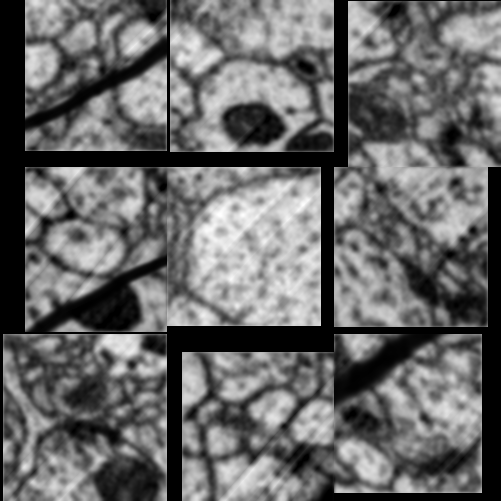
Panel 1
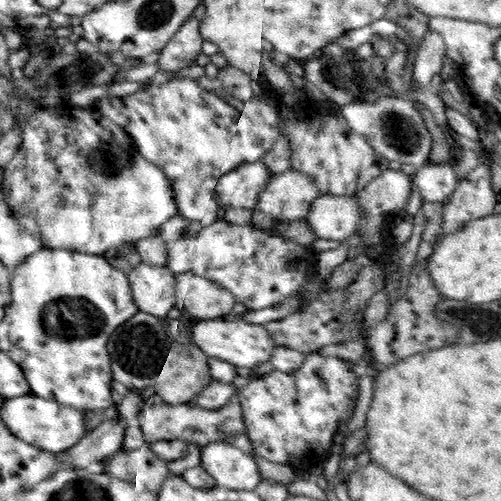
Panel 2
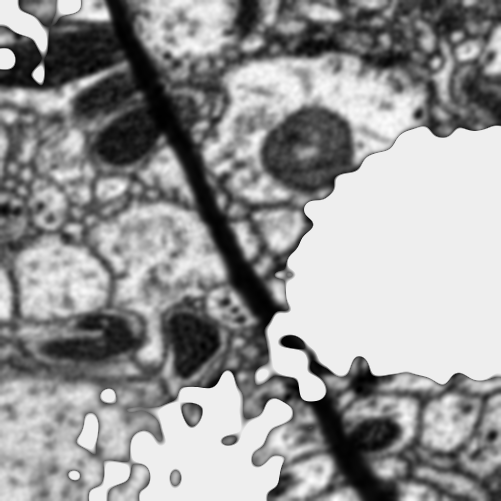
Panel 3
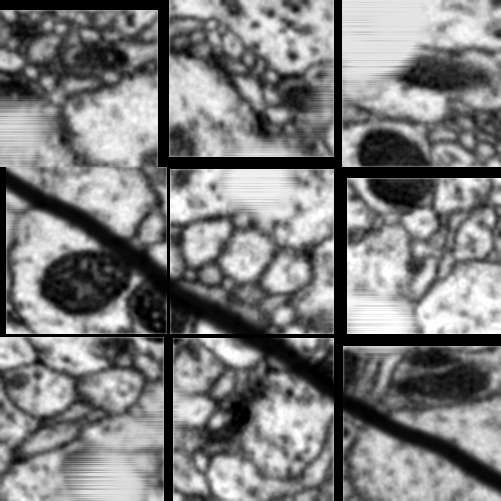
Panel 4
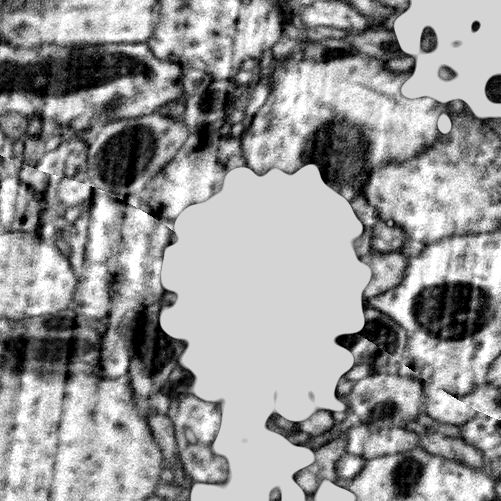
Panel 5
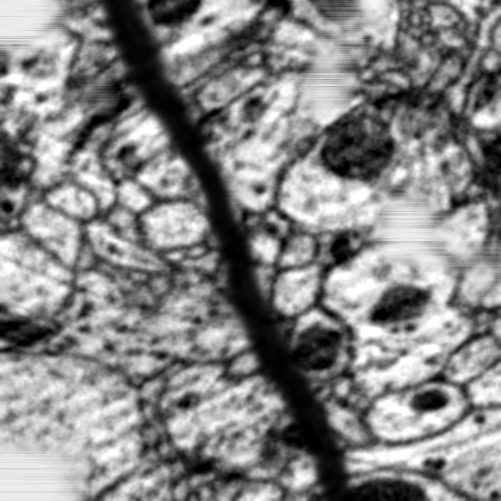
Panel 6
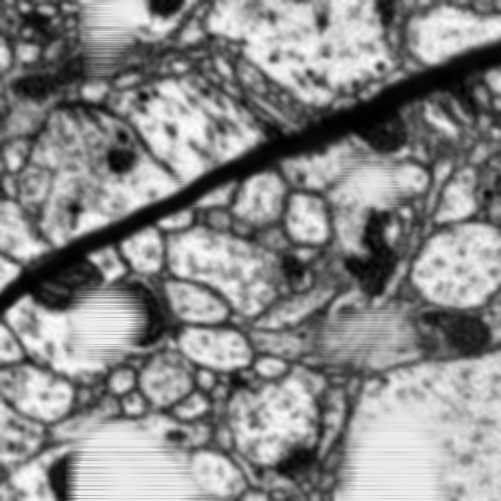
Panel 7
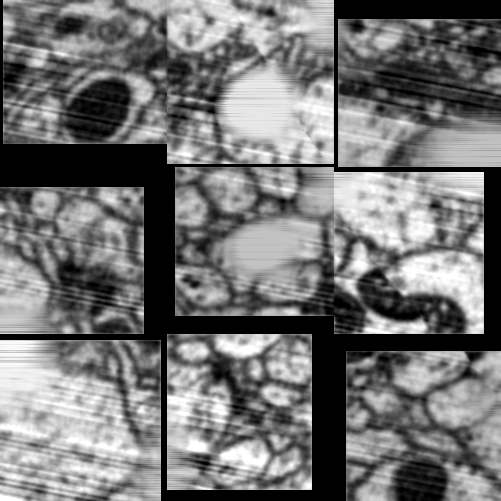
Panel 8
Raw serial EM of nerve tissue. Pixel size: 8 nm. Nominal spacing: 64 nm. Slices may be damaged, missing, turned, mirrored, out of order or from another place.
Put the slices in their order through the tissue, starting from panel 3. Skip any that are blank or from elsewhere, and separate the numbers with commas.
3, 5, 4, 8, 7, 2, 1, 6

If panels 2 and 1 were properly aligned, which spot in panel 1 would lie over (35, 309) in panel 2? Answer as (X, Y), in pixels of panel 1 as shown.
(214, 116)

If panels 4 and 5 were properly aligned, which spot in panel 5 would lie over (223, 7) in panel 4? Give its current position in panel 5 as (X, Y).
(290, 16)

